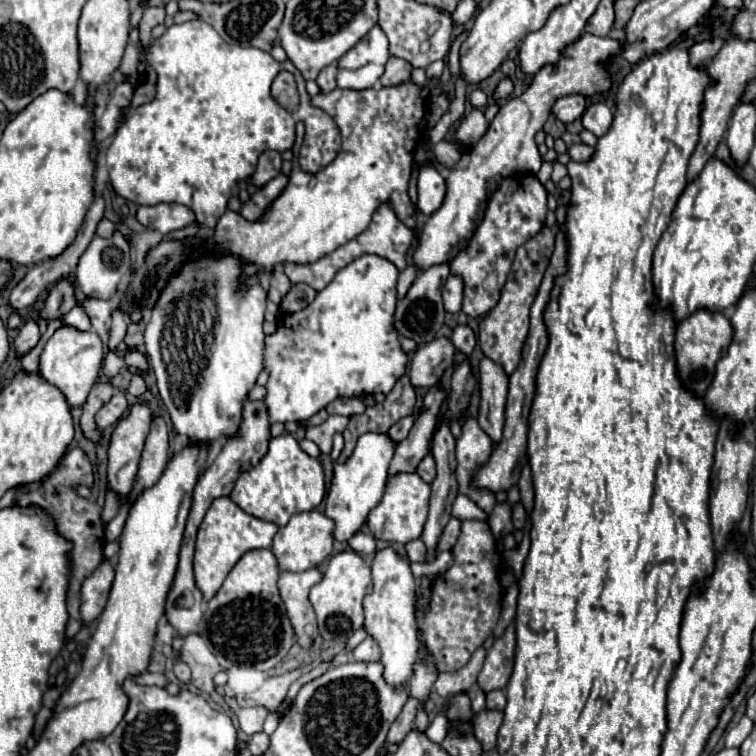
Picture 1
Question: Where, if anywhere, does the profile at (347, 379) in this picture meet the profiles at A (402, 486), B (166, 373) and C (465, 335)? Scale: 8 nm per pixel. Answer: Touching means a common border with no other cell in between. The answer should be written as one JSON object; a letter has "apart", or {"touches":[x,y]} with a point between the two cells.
{"A":"apart","B":{"touches":[263,351]},"C":"apart"}

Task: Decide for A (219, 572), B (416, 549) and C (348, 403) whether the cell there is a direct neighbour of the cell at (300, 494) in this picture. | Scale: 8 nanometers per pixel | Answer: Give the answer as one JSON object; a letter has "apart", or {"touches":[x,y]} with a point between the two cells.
{"A":{"touches":[252,514]},"B":"apart","C":"apart"}

